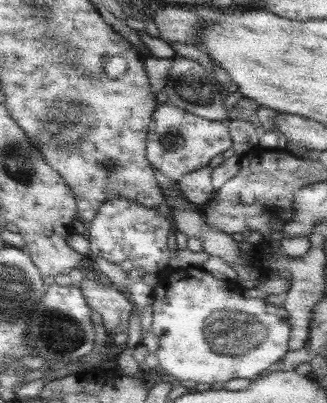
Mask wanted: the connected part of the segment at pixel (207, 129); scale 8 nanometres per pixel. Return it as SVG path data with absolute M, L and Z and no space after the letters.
M164 102L151 115L145 156L149 164L156 167L162 175L177 182L189 171L202 169L213 157L223 154L231 147L232 140L226 122L204 119Z

